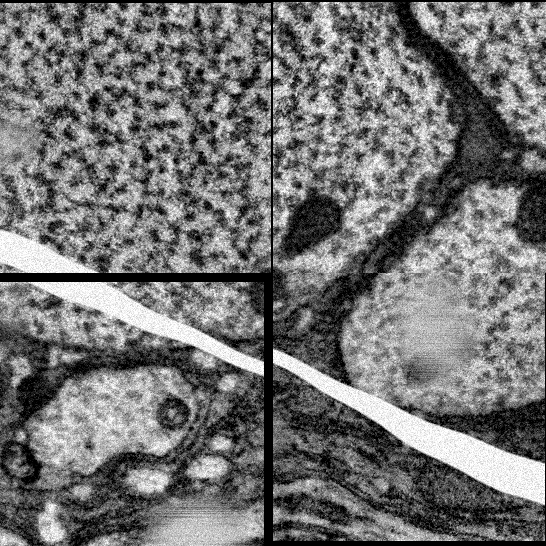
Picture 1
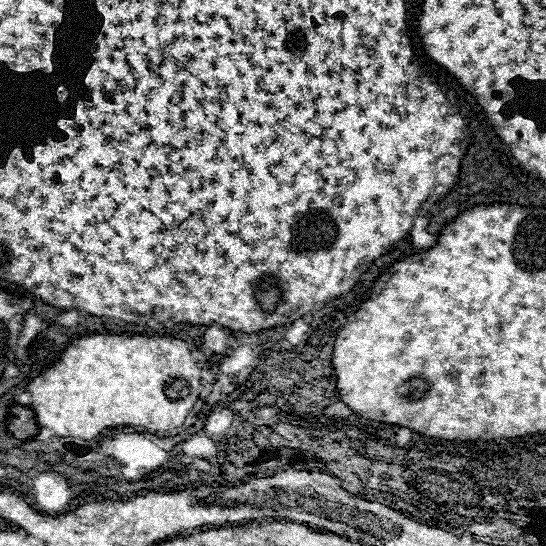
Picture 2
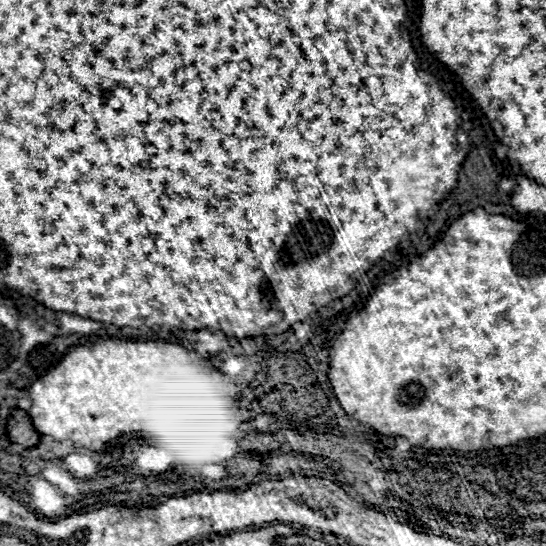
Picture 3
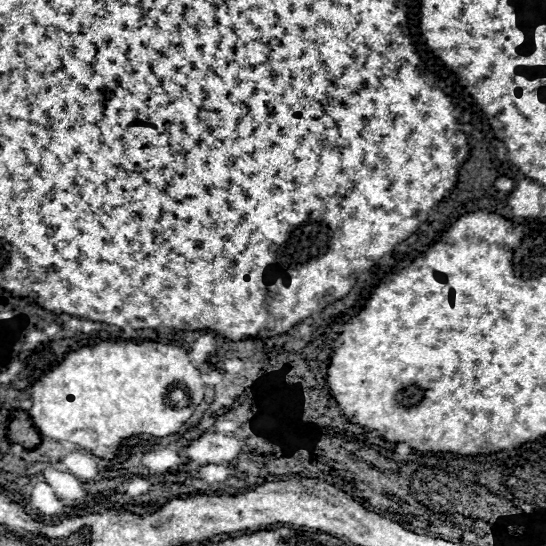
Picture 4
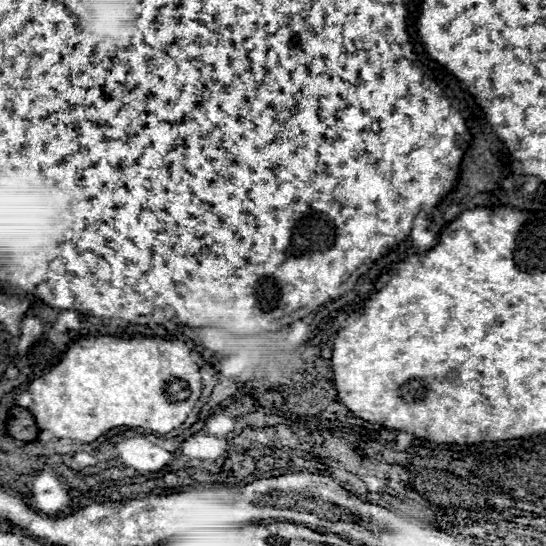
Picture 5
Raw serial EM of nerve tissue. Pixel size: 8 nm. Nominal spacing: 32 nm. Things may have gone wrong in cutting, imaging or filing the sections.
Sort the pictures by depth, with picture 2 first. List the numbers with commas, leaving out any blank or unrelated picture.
2, 5, 1, 3, 4

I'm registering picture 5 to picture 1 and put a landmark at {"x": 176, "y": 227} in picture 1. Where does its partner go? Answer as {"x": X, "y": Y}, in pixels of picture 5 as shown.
{"x": 177, "y": 227}

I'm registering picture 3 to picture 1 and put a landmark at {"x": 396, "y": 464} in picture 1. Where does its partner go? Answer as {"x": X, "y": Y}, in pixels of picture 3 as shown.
{"x": 391, "y": 464}

